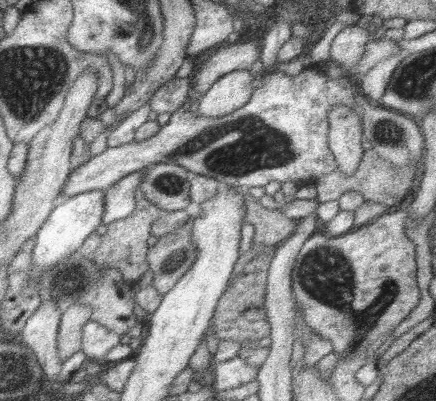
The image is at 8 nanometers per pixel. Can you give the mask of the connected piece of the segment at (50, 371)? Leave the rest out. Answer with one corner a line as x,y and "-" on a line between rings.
42,299
40,307
30,315
20,333
20,343
28,347
28,351
34,355
36,363
40,365
48,381
58,375
62,365
58,363
56,355
60,317
62,317
62,307
58,307
54,301

